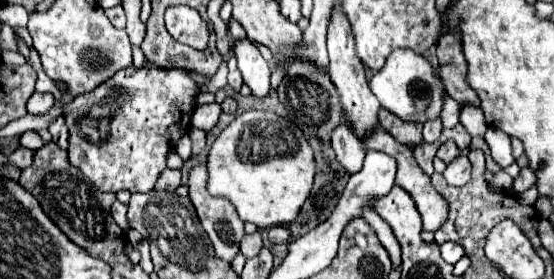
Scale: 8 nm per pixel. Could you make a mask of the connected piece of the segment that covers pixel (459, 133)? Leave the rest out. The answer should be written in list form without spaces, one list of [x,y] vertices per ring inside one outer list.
[[[455,125],[453,129],[449,129],[449,131],[443,131],[443,135],[441,135],[441,139],[439,139],[439,143],[445,143],[445,141],[455,141],[457,143],[457,147],[463,151],[463,149],[469,149],[469,143],[471,143],[471,135],[463,129],[463,125]]]

